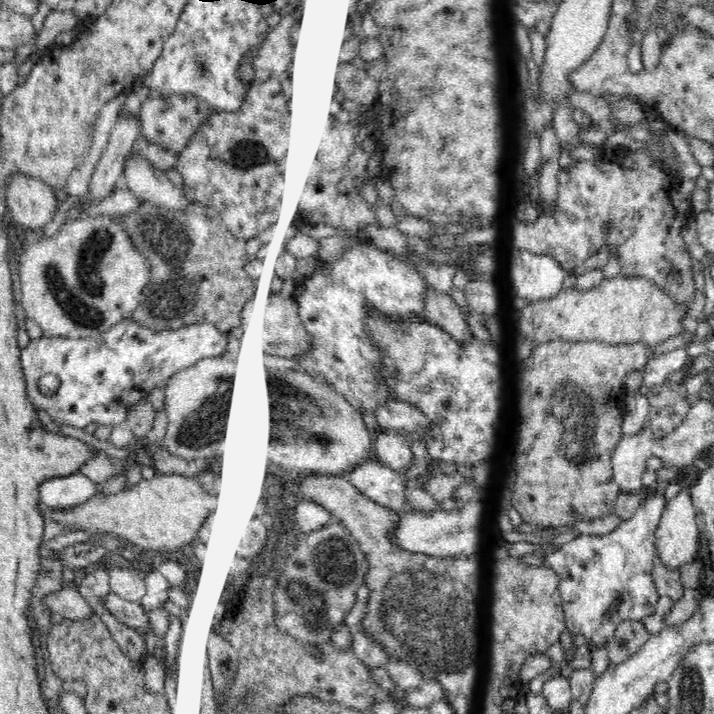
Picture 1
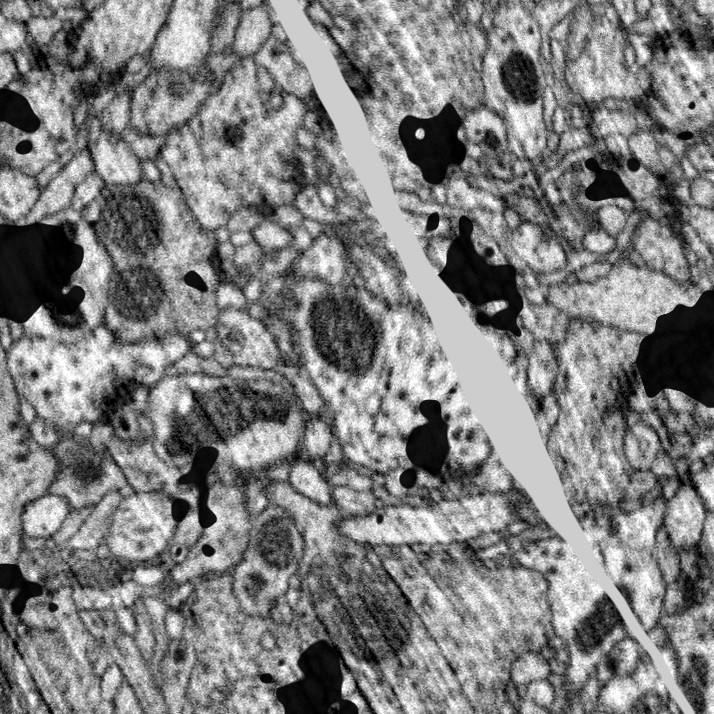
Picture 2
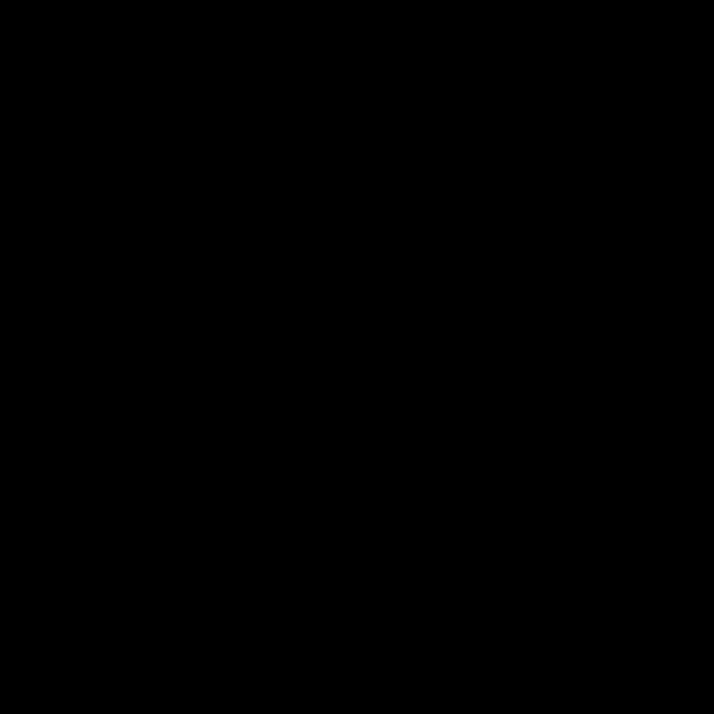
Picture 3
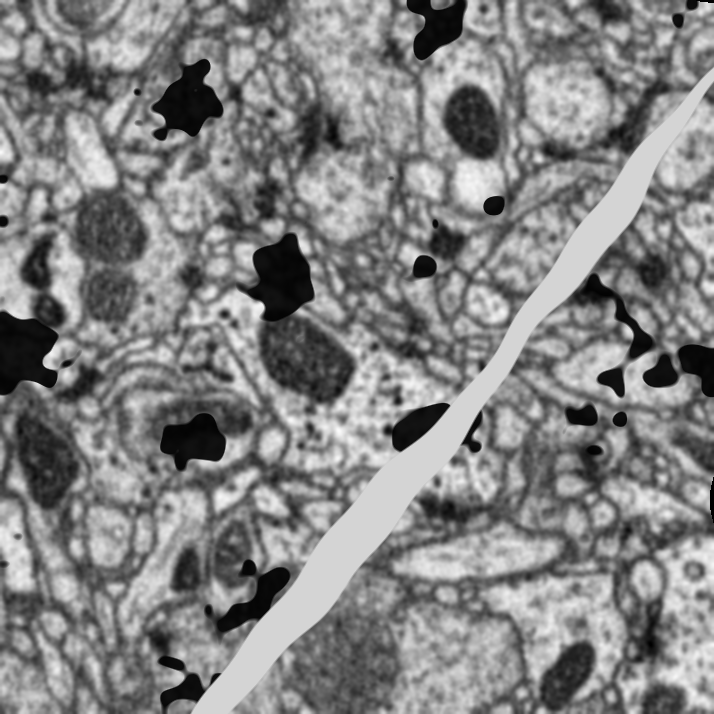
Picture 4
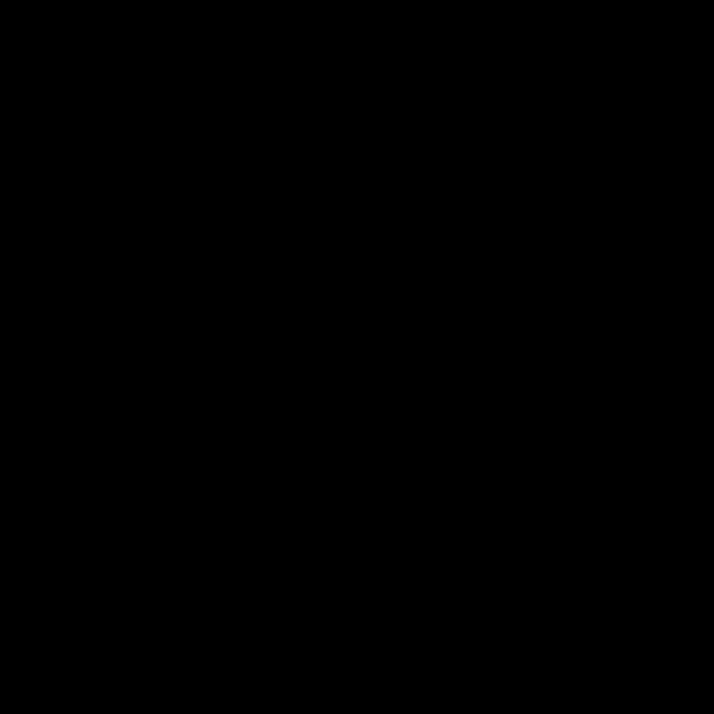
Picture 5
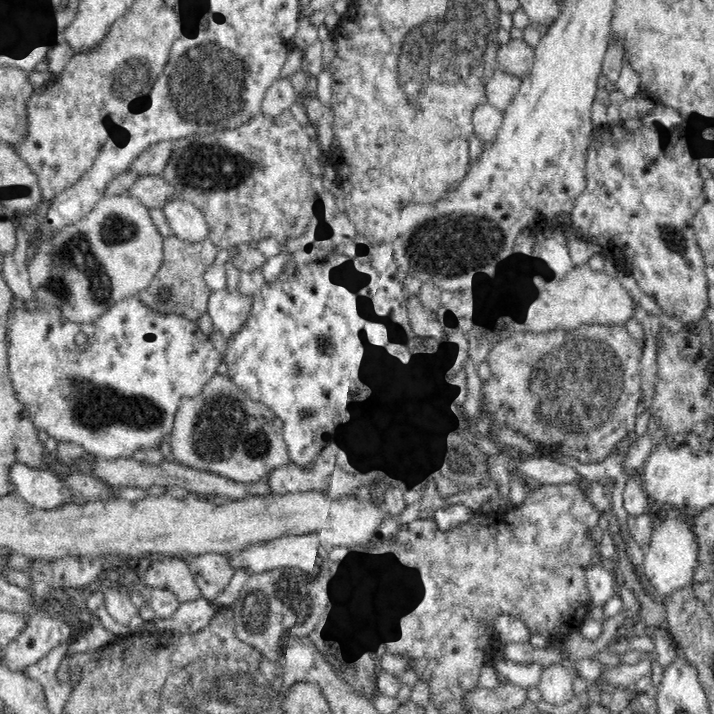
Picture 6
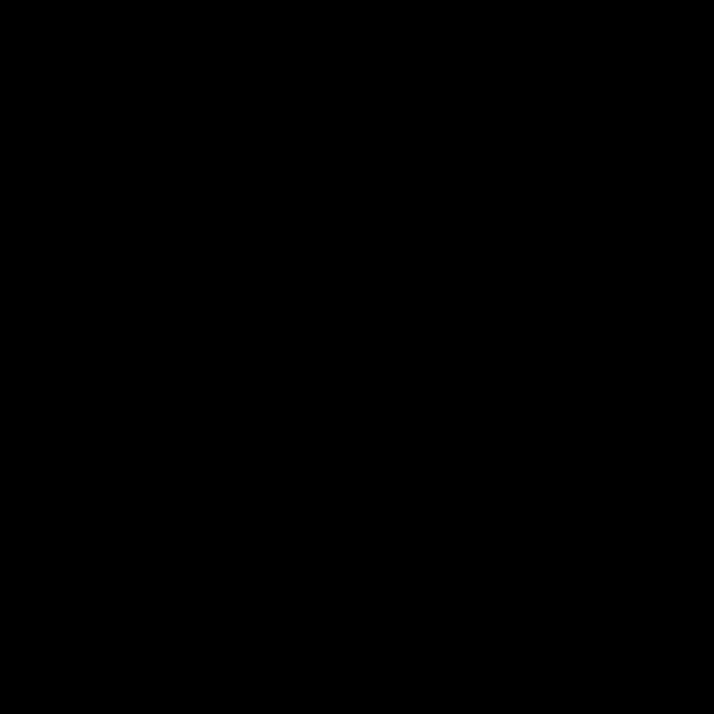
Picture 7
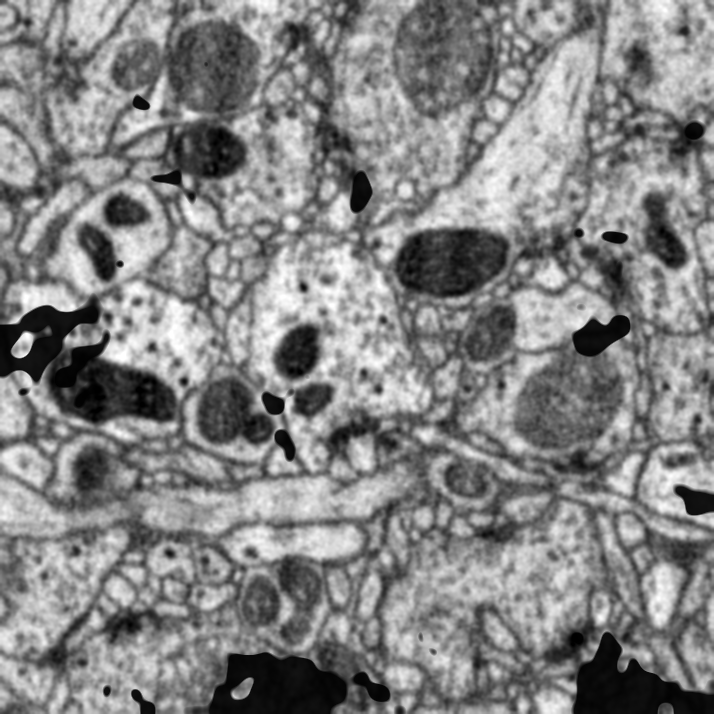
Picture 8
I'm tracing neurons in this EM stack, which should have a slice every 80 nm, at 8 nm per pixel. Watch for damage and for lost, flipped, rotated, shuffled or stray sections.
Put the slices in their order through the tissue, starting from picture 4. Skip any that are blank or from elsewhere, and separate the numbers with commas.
4, 2, 1, 6, 8

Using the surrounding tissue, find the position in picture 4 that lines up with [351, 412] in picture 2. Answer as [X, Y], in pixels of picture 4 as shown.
[313, 425]

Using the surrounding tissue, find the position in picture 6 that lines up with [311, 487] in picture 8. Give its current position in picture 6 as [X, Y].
[307, 503]

